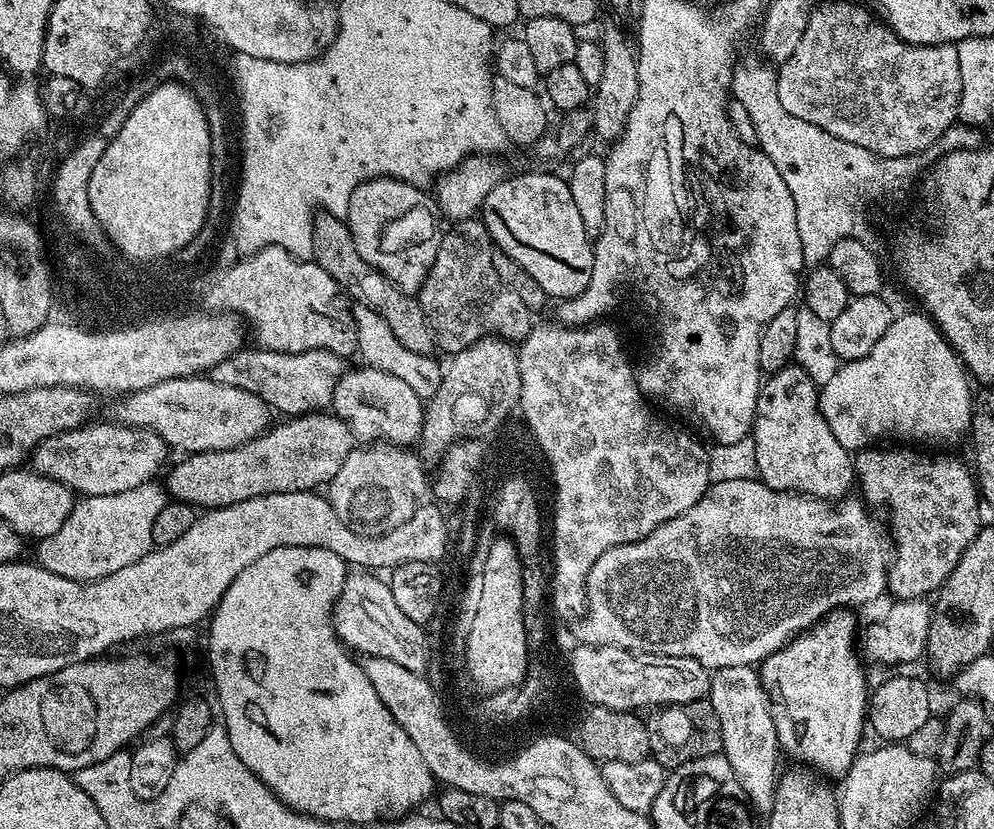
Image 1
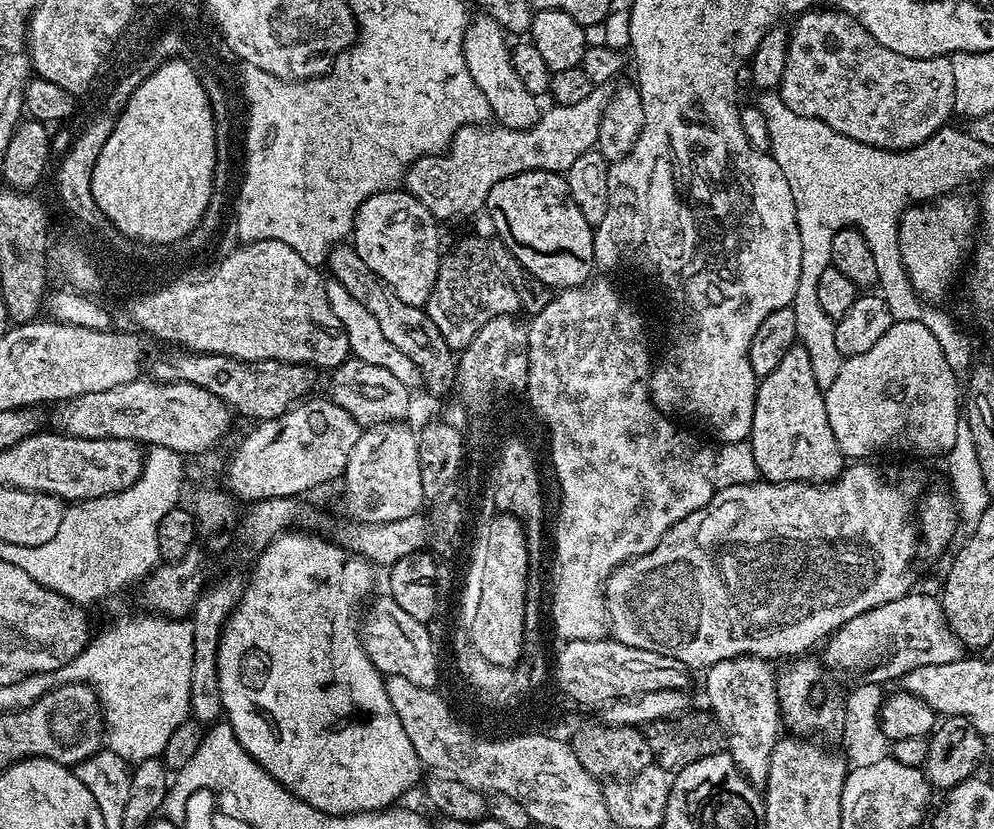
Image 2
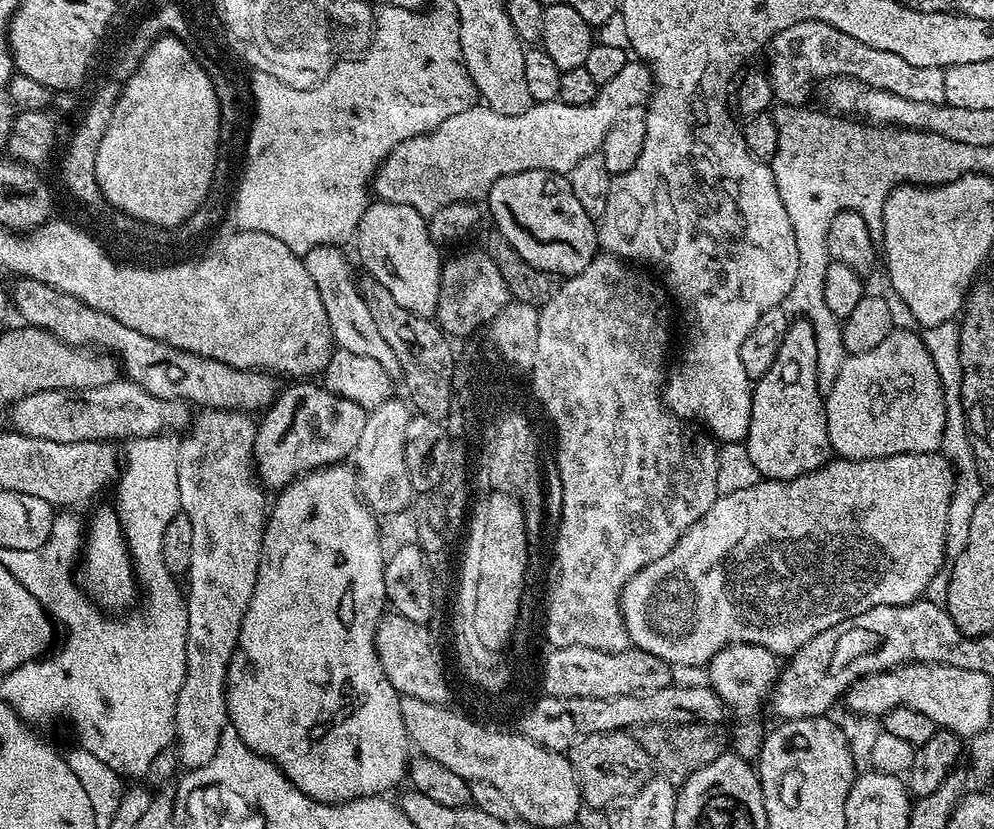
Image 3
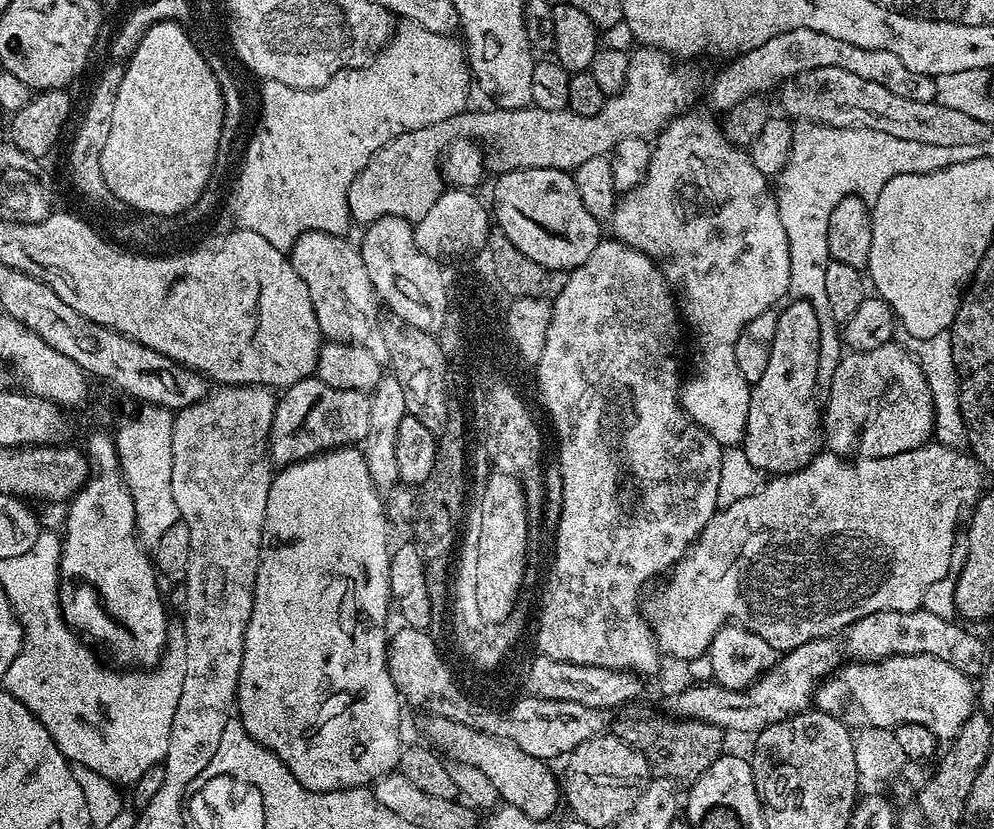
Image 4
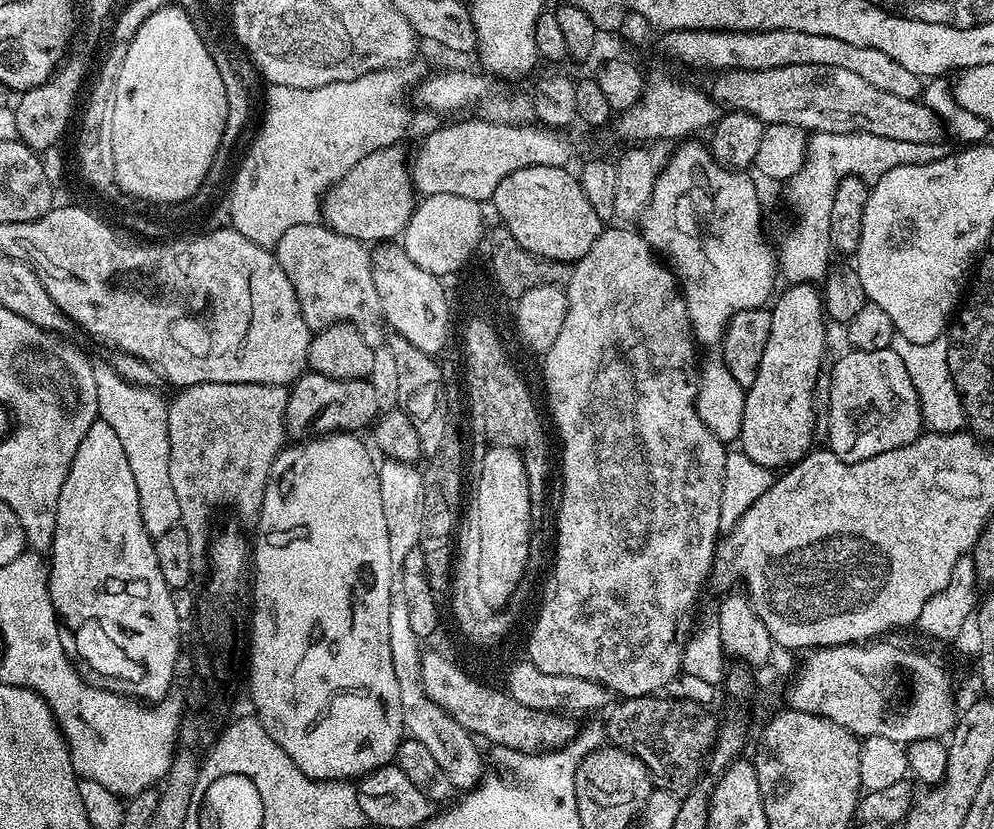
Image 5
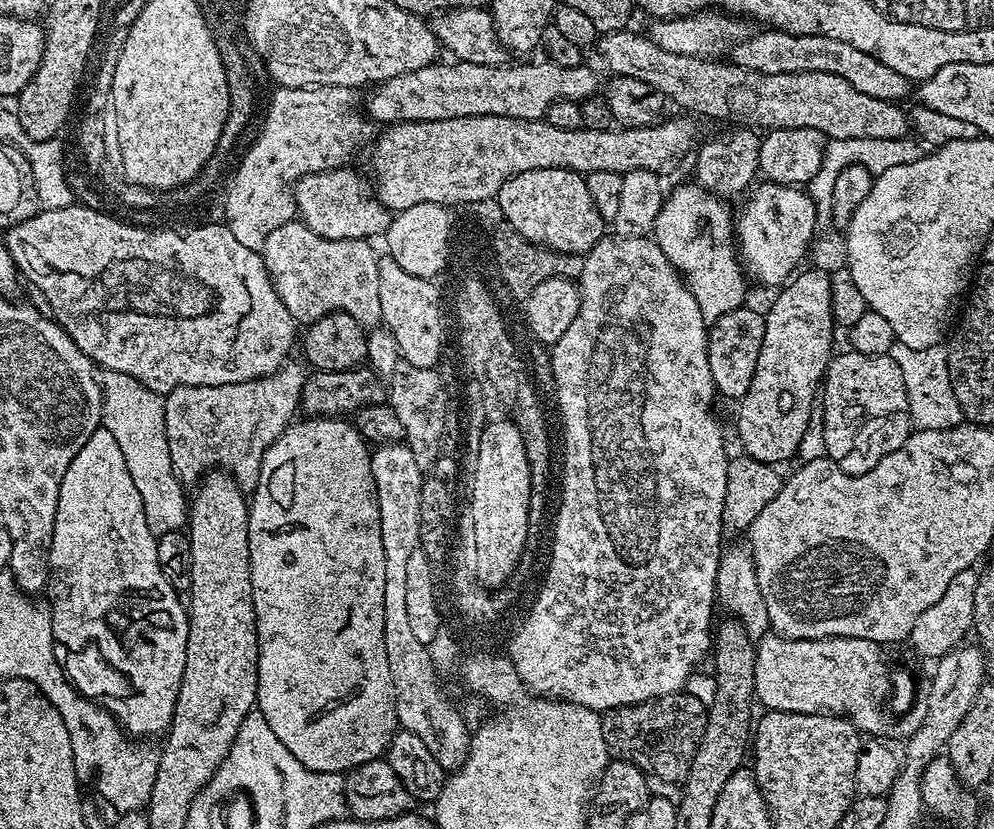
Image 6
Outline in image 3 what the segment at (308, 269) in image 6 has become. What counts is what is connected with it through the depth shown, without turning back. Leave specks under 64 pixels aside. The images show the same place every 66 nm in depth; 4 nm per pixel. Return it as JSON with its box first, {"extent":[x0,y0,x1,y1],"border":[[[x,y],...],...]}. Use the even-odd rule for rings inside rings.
{"extent":[302,246,401,377],"border":[[[325,246],[310,250],[302,258],[310,278],[314,278],[314,286],[318,286],[318,294],[322,294],[322,306],[326,306],[326,318],[330,322],[335,347],[339,350],[350,350],[350,354],[363,354],[365,358],[374,358],[374,362],[379,362],[382,371],[388,373],[389,377],[399,377],[401,371],[398,358],[394,354],[394,350],[390,350],[386,338],[382,338],[382,334],[378,334],[378,326],[374,326],[374,317],[371,316],[370,309],[360,296],[359,287],[354,283],[354,276],[352,280],[352,268],[348,265],[347,258],[340,252],[343,251],[339,247]]]}

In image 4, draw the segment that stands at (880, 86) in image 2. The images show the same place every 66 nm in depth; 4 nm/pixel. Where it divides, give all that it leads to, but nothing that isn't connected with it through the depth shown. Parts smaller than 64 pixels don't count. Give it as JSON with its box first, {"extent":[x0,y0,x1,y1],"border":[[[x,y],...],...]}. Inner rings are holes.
{"extent":[711,28,938,114],"border":[[[809,28],[778,34],[770,38],[770,42],[762,42],[762,46],[754,50],[731,57],[725,64],[728,65],[712,80],[713,106],[711,105],[713,109],[721,108],[720,112],[724,114],[745,97],[759,93],[759,88],[775,89],[791,76],[814,70],[818,66],[838,66],[842,70],[850,70],[850,74],[858,74],[858,78],[870,78],[870,82],[878,82],[886,86],[886,90],[902,94],[902,98],[914,98],[914,102],[930,102],[938,96],[937,81],[933,77],[910,70],[894,54],[886,50],[866,50],[862,46],[850,46],[850,42],[842,42],[842,38],[830,38],[830,34],[822,34]]]}

